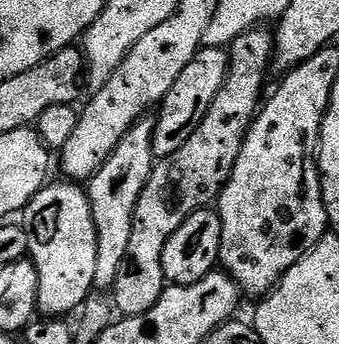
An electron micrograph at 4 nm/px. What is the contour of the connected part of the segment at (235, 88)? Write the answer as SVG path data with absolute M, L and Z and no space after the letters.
M262 25L253 27L230 43L226 80L220 85L220 93L216 93L216 101L208 105L204 121L200 121L196 133L192 133L176 153L155 162L148 185L144 185L144 193L140 193L140 201L136 201L128 253L112 288L112 303L119 316L148 313L148 309L156 305L168 286L162 264L168 237L184 225L193 211L209 208L222 194L222 187L236 165L236 157L240 157L242 142L264 102L266 78L272 72L274 32L266 29Z

